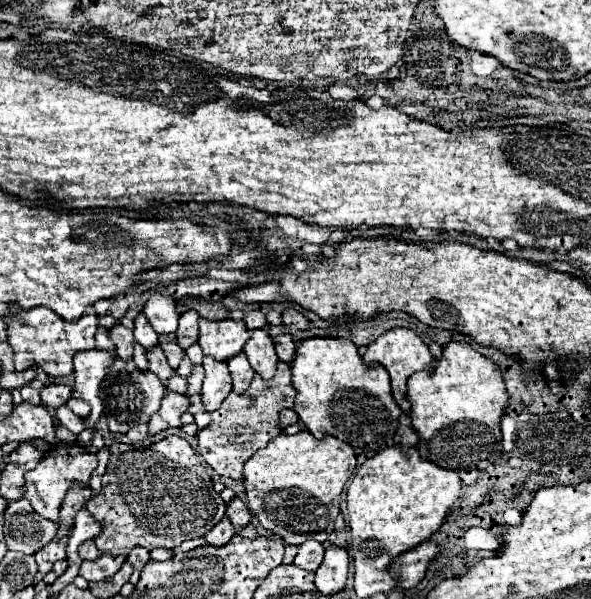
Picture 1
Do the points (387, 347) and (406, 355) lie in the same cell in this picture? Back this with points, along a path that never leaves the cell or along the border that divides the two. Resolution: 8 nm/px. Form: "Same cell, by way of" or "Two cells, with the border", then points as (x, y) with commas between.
Same cell, by way of (395, 353)

